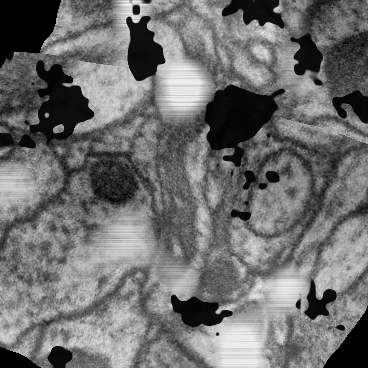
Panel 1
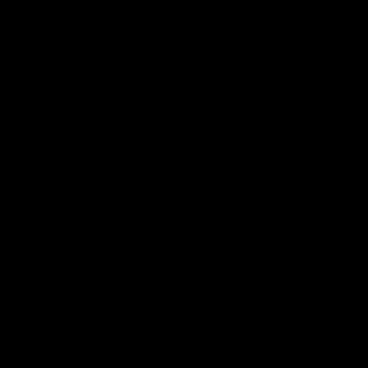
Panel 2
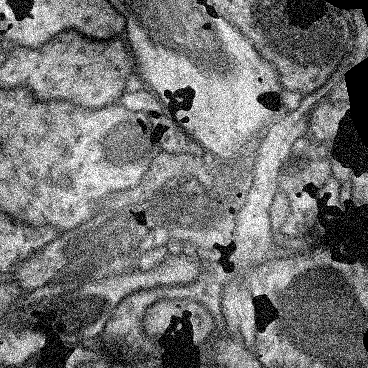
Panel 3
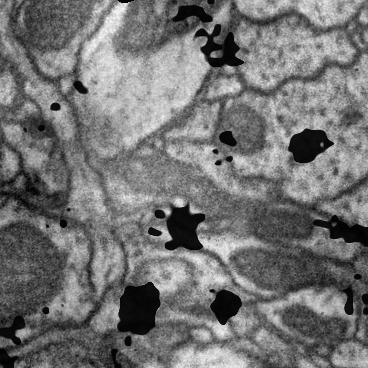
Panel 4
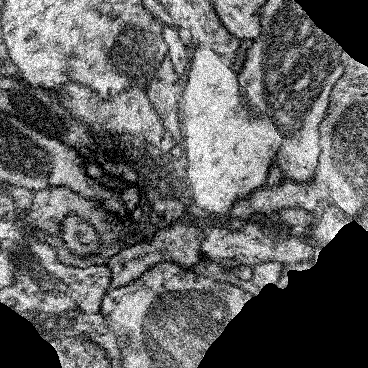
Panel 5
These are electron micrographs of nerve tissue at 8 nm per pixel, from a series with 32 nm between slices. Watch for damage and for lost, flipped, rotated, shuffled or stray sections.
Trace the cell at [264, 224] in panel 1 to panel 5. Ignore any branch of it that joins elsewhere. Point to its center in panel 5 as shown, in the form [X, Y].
[80, 238]

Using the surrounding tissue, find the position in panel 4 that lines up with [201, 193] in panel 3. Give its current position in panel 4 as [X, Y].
[135, 156]

